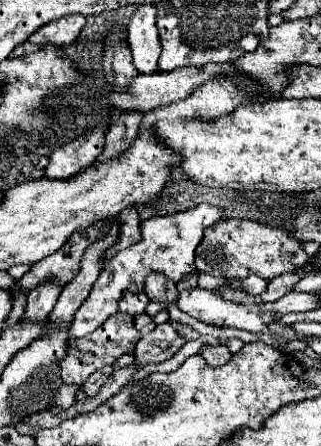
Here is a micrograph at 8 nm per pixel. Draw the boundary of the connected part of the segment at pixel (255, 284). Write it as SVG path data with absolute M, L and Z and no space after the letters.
M250 275L246 279L242 279L242 285L248 289L250 295L258 295L262 293L266 287L268 287L268 281L262 279L262 277L256 277L256 275Z

